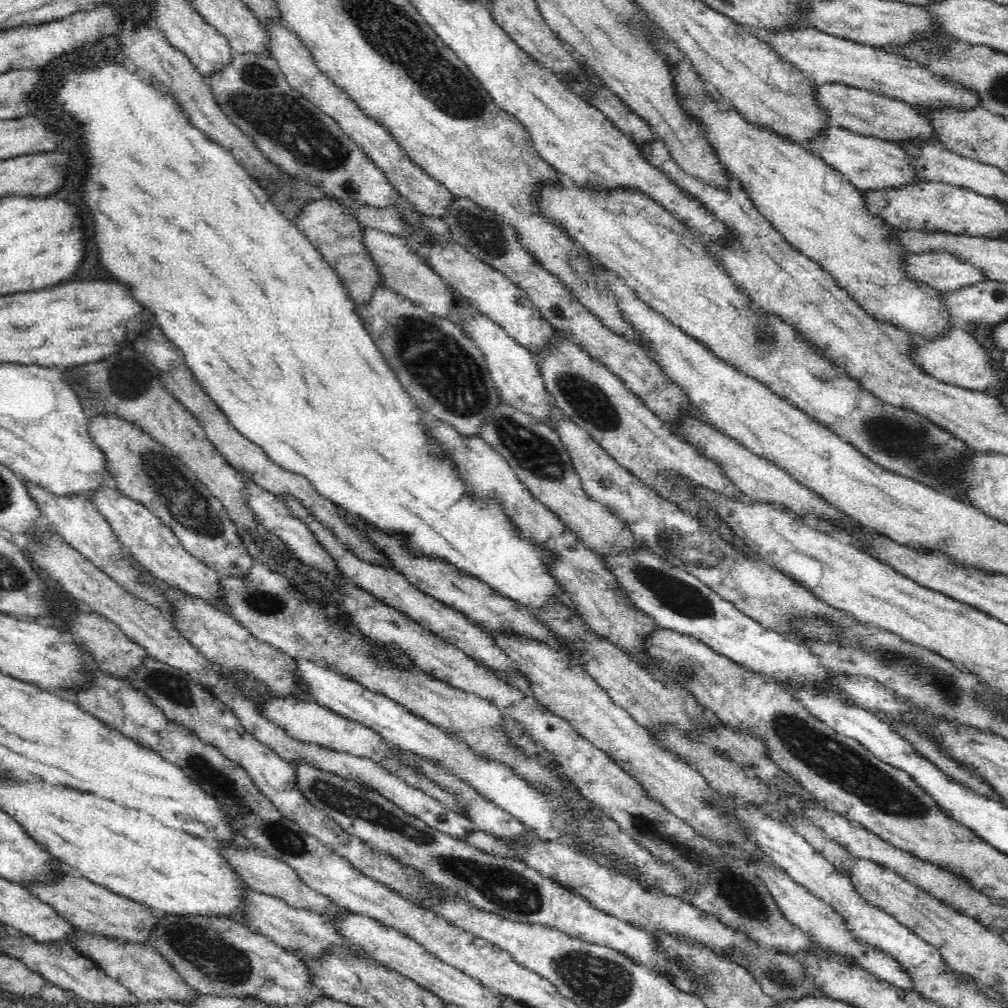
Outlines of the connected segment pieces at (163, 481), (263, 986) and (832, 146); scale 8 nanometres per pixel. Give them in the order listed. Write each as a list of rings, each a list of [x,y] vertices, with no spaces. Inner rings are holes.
[[[111,412],[87,414],[88,433],[104,453],[106,471],[122,495],[146,506],[166,527],[170,527],[182,547],[198,561],[226,576],[246,574],[253,559],[243,546],[235,523],[229,519],[222,502],[212,495],[170,449],[156,442],[130,421]]]
[[[159,912],[156,917],[158,917],[158,924],[146,936],[147,944],[170,962],[182,981],[197,992],[256,999],[274,1007],[306,1007],[315,999],[324,996],[320,989],[311,984],[309,970],[300,961],[298,954],[279,947],[262,933],[250,930],[238,919],[228,916],[202,916],[201,914],[180,916]]]
[[[828,124],[826,128],[822,128],[818,134],[814,134],[812,139],[802,143],[801,146],[842,173],[859,190],[902,186],[902,184],[919,181],[918,177],[914,178],[914,169],[908,163],[905,153],[892,141],[860,135],[844,127]]]

